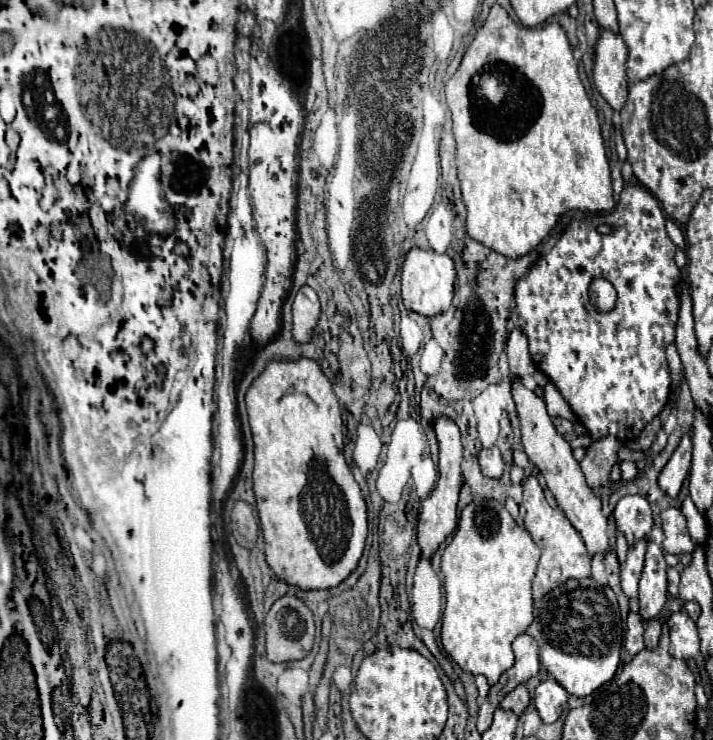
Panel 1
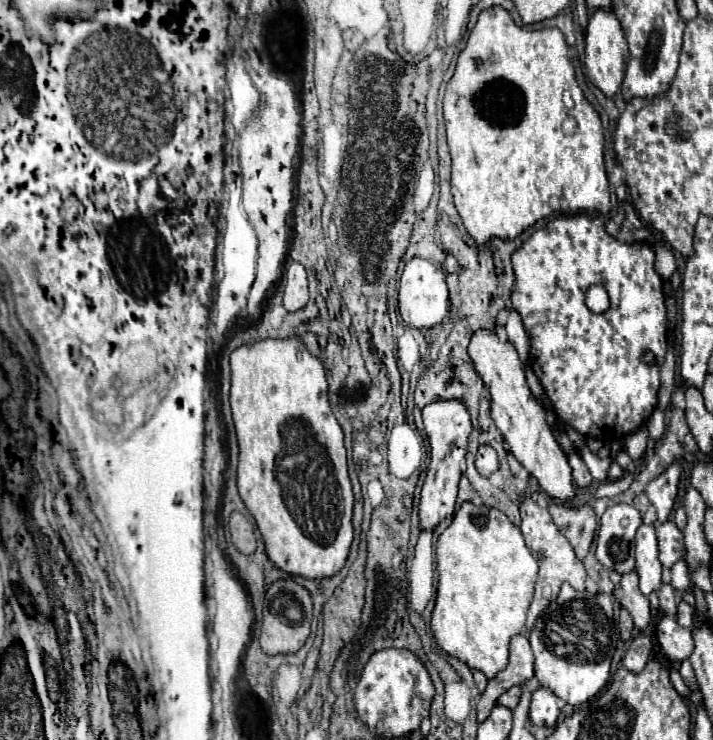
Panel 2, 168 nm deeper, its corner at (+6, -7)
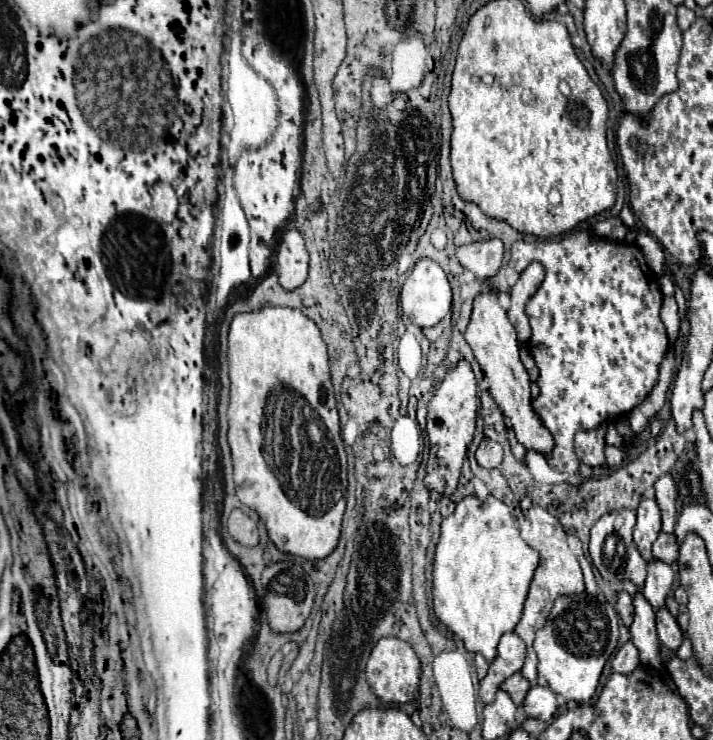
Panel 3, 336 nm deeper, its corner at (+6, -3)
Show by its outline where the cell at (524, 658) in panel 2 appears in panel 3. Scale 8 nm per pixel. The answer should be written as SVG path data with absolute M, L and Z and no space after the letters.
M514 632L504 634L498 642L498 654L488 668L488 674L484 676L484 680L480 680L480 698L484 704L494 702L500 684L514 672L522 670L524 658L526 644L522 642L522 638L518 638Z

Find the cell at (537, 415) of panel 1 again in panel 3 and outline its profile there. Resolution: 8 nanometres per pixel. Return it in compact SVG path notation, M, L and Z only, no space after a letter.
M488 290L474 298L472 318L464 332L466 342L472 346L474 356L482 368L482 372L490 378L490 394L498 402L498 408L508 418L510 426L516 432L516 438L526 446L526 450L548 454L554 448L554 440L550 432L542 426L538 414L534 414L530 402L530 380L524 364L518 356L518 342L516 342L516 330L512 322L506 316L506 310L498 304L498 292Z

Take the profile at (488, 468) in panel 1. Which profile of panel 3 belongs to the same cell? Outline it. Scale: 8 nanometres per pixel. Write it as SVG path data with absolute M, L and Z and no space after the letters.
M484 438L476 450L476 460L482 468L498 468L502 462L502 446L490 438Z

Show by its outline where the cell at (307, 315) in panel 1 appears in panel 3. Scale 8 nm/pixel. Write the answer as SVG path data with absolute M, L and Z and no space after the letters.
M296 228L280 232L276 250L276 272L280 286L286 290L298 288L308 276L308 252L302 234Z

